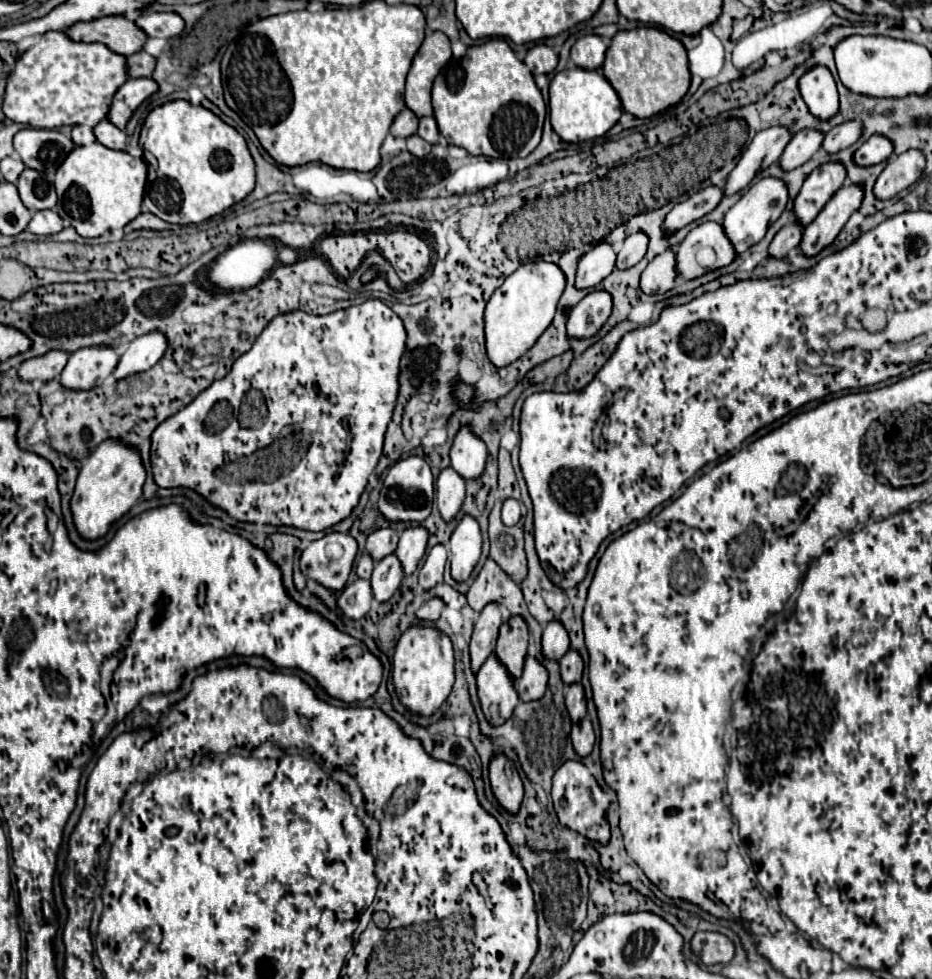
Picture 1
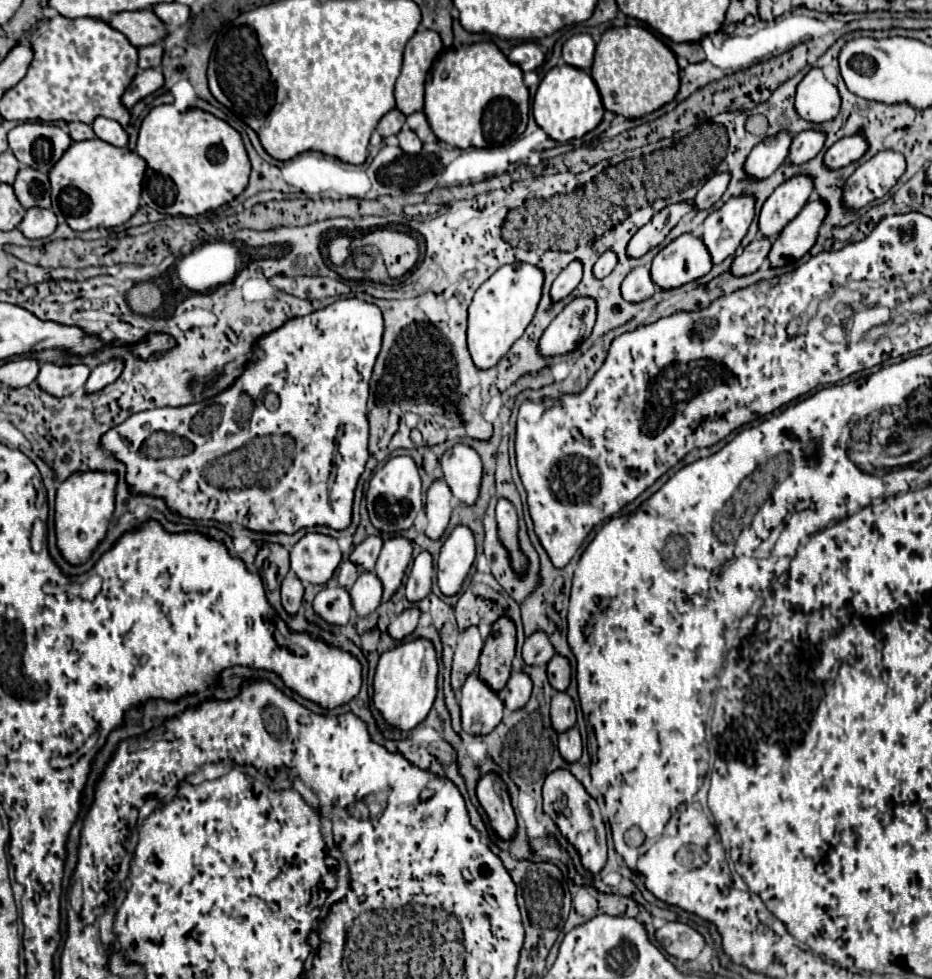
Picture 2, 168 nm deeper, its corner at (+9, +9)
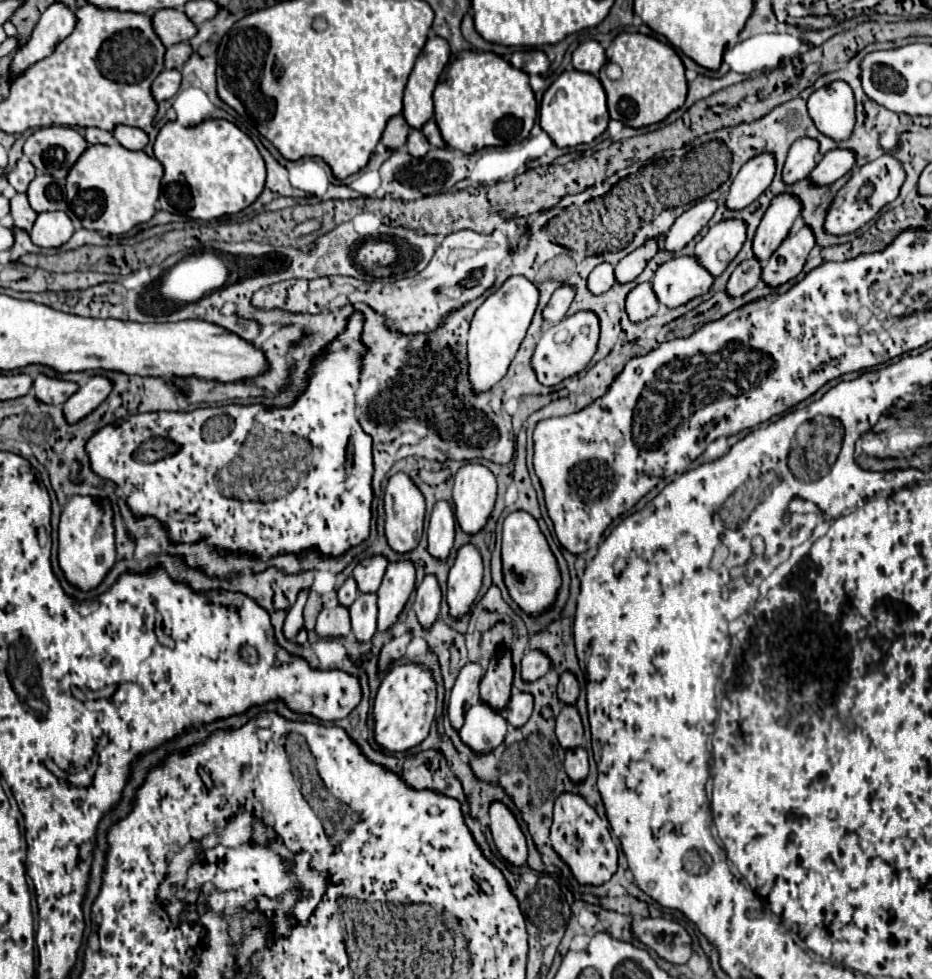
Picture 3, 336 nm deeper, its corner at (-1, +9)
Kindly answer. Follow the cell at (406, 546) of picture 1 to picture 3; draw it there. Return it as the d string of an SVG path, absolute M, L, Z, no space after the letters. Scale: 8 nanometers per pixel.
M412 562L388 564L384 580L378 588L378 632L388 630L404 610L414 590L416 570Z

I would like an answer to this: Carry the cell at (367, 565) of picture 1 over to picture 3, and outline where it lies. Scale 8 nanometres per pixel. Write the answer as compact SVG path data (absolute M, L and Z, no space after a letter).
M348 578L344 582L344 586L338 590L338 602L344 606L344 608L350 608L350 604L356 600L358 596L358 588L356 588L356 582L352 578Z

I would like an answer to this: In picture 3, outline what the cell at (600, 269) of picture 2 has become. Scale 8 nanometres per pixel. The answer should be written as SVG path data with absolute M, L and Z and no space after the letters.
M598 264L592 272L590 272L590 276L588 276L588 290L592 292L592 294L602 294L602 292L606 292L606 290L610 290L614 284L616 284L616 278L614 278L614 266L612 264Z

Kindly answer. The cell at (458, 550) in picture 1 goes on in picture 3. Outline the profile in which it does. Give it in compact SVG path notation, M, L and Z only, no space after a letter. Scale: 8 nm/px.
M466 544L460 548L456 562L448 574L448 612L452 618L460 620L476 602L482 588L482 558L476 546Z

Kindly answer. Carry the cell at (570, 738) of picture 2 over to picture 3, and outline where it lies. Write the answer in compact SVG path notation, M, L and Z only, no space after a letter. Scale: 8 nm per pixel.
M584 748L568 750L566 760L564 760L564 768L566 768L570 782L574 782L574 784L584 782L588 776L588 754L586 754L586 750Z

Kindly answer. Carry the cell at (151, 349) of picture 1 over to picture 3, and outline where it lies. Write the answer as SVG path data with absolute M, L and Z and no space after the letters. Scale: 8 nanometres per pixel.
M92 376L84 386L78 388L74 396L70 396L70 400L66 400L64 404L66 420L70 420L70 424L76 424L78 420L82 420L82 416L88 416L98 404L102 404L110 390L112 386L106 378Z

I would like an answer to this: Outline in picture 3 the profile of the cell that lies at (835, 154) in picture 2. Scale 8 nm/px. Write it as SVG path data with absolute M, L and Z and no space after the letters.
M830 150L818 164L816 168L810 172L810 180L814 180L814 184L832 184L838 178L842 178L848 170L854 168L854 152L850 150Z

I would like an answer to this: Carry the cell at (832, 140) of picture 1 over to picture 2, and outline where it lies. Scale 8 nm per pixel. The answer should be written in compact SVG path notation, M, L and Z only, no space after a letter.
M804 130L792 138L790 146L790 162L792 164L804 164L812 160L824 146L826 132L822 130Z

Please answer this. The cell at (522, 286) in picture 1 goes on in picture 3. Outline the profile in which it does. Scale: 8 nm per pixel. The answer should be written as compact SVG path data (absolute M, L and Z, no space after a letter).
M512 276L476 310L468 332L468 380L472 392L488 392L506 374L520 342L526 336L536 304L538 288L524 276Z

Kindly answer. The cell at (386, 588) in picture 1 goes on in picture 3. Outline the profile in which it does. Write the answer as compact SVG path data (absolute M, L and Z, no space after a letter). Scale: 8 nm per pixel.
M360 594L350 606L350 624L358 642L368 642L376 634L376 594Z

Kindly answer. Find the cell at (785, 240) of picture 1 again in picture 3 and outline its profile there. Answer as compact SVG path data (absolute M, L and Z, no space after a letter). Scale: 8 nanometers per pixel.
M748 258L746 262L742 262L730 276L728 284L726 284L726 294L728 296L742 296L746 292L750 292L758 280L760 280L760 274L762 274L762 266L756 258Z

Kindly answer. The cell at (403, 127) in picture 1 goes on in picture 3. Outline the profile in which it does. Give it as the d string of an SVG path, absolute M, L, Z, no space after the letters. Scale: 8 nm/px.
M394 116L394 118L388 122L388 126L386 126L384 134L382 134L384 146L386 146L388 150L398 150L398 148L402 148L402 146L406 144L408 130L410 130L410 126L406 124L404 116Z

